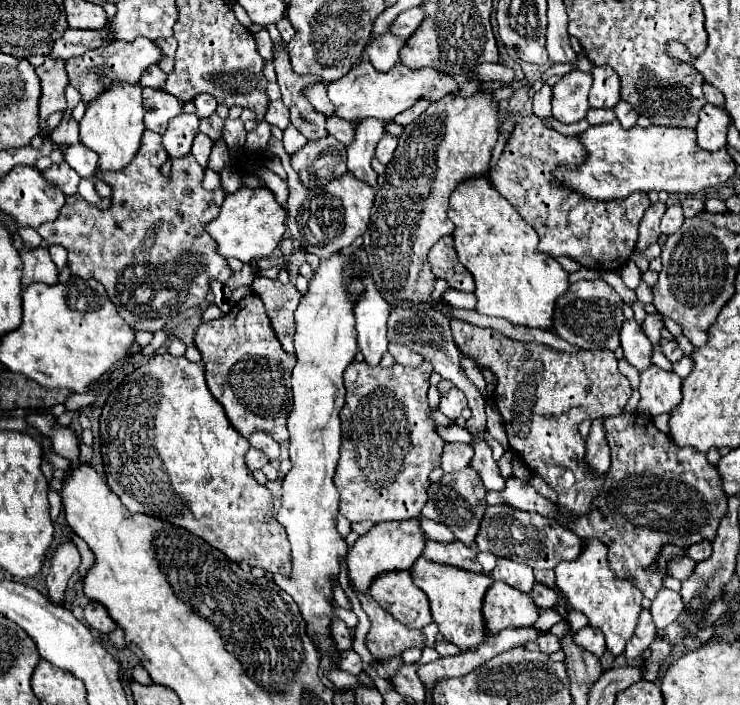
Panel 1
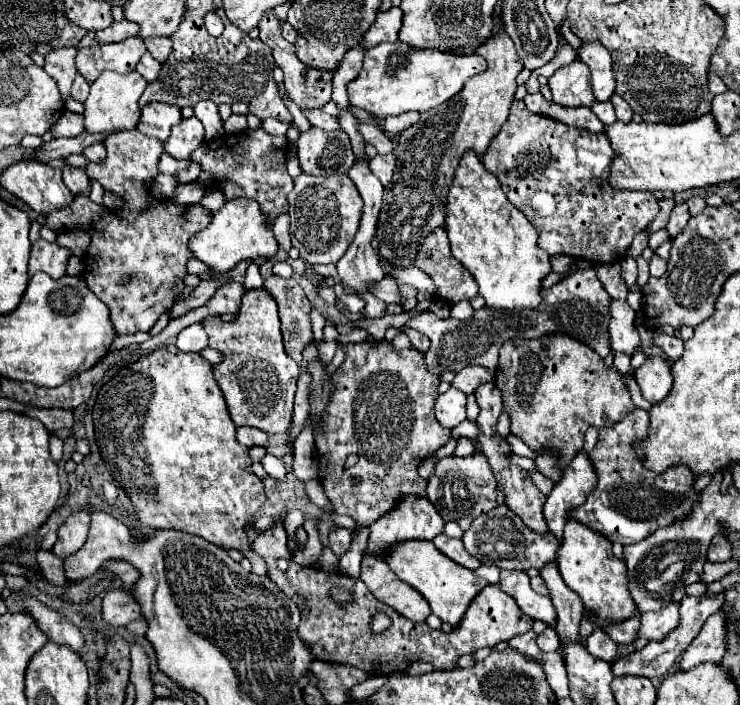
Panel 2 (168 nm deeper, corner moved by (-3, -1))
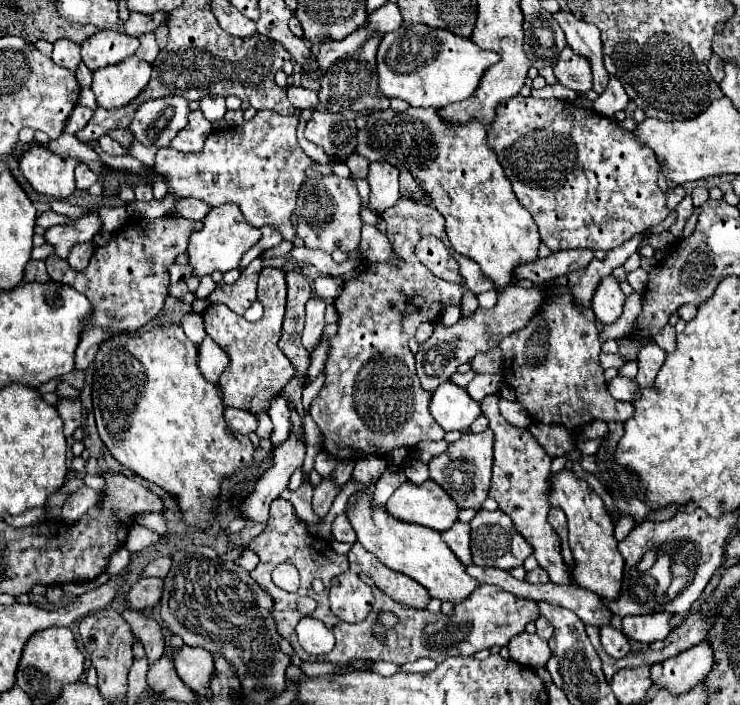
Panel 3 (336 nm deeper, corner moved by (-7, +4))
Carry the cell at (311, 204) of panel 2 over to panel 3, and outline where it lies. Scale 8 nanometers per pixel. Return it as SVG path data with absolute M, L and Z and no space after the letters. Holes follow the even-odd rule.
M334 173L322 179L308 179L298 193L298 205L296 205L298 235L304 239L306 247L312 249L316 247L326 253L332 253L336 249L350 253L360 245L360 227L362 227L360 209L362 209L362 199L352 179L338 177Z

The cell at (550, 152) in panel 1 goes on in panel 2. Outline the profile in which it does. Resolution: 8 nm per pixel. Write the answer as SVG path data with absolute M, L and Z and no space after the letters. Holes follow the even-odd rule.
M512 102L510 116L498 132L498 138L494 138L494 144L490 144L490 150L486 158L482 158L482 164L500 180L508 200L536 226L540 234L538 246L542 250L546 250L550 256L568 254L572 258L588 260L592 266L598 266L620 262L626 256L634 236L642 232L658 214L658 202L652 192L614 190L608 186L612 158L614 150L610 148L610 142L604 134L592 134L588 130L566 126L558 120L530 112L524 102ZM522 164L546 166L532 166L522 170Z

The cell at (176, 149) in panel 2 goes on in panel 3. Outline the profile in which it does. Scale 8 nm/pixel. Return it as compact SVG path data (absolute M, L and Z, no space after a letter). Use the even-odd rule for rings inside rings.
M190 111L188 125L182 131L178 131L178 135L172 139L170 147L178 149L178 151L184 151L184 153L200 151L206 137L210 135L210 131L212 131L212 125L202 115L202 111Z

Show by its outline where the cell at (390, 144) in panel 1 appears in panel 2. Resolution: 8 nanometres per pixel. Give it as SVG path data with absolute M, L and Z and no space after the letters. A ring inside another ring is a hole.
M384 154L384 156L374 156L370 160L370 170L382 180L382 184L390 184L390 178L394 174L394 166L396 166L396 160L394 160L394 154Z

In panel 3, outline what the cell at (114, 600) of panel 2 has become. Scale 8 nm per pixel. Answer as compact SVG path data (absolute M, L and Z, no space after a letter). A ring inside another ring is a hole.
M142 577L126 595L130 609L134 611L144 611L146 607L154 607L164 589L164 579L160 577Z

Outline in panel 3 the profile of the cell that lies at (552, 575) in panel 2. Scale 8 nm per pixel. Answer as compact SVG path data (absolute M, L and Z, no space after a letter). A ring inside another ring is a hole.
M490 395L482 403L482 413L490 419L490 429L494 431L494 469L492 469L492 483L488 497L498 503L498 509L504 511L518 533L526 539L526 543L534 549L534 557L538 559L540 567L548 571L550 581L568 585L570 579L566 577L566 565L560 555L560 541L550 523L546 521L550 503L548 503L548 477L550 477L550 463L552 457L542 449L536 437L528 429L518 429L510 425L498 411L498 397Z

